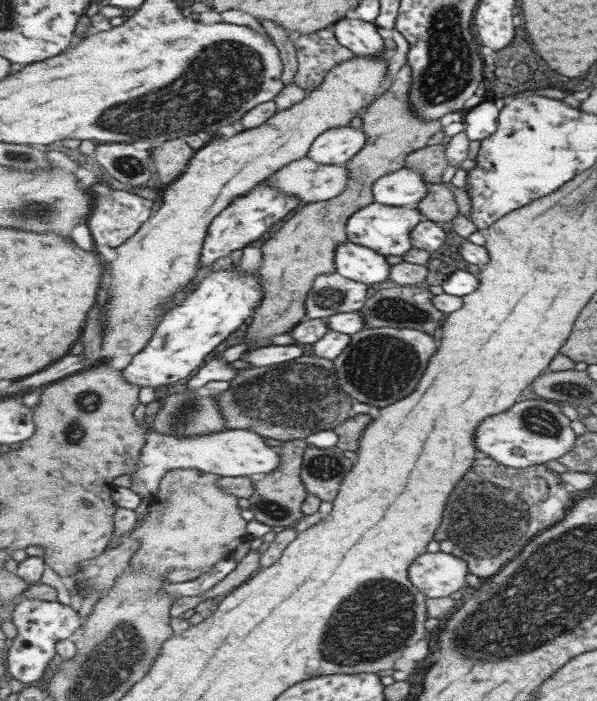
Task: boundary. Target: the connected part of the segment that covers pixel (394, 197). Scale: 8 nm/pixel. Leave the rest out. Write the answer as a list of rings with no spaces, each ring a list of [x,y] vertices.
[[[405,167],[377,180],[375,203],[389,207],[417,206],[427,196],[428,184],[422,172]]]

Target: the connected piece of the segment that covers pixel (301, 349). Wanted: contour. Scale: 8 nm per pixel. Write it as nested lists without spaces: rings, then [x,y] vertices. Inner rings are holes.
[[[300,344],[269,345],[249,351],[244,361],[253,367],[266,367],[295,360],[307,353],[309,349]]]

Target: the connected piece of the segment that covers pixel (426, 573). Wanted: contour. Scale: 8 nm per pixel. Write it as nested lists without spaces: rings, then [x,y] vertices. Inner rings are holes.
[[[425,552],[408,569],[413,584],[427,598],[445,598],[463,590],[469,576],[469,564],[460,557],[446,553]]]

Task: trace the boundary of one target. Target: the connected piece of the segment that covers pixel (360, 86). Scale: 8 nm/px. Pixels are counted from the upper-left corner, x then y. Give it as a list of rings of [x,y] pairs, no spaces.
[[[390,50],[381,58],[361,58],[355,56],[351,60],[341,62],[335,66],[325,82],[310,92],[300,103],[285,110],[278,110],[273,118],[269,118],[259,128],[245,129],[239,134],[229,138],[213,136],[209,142],[202,146],[188,162],[187,170],[171,184],[168,185],[162,197],[162,205],[158,211],[149,218],[148,222],[136,232],[125,244],[117,247],[117,258],[107,264],[107,274],[110,276],[111,295],[108,310],[104,312],[106,324],[103,334],[103,348],[106,361],[114,356],[135,356],[144,350],[153,340],[153,333],[161,322],[162,308],[172,296],[191,284],[191,279],[197,276],[200,268],[205,239],[212,222],[230,208],[234,200],[247,195],[264,182],[266,178],[289,166],[296,160],[308,156],[311,146],[319,136],[335,128],[351,124],[357,116],[361,116],[368,107],[380,98],[383,87],[387,85],[389,71]]]

